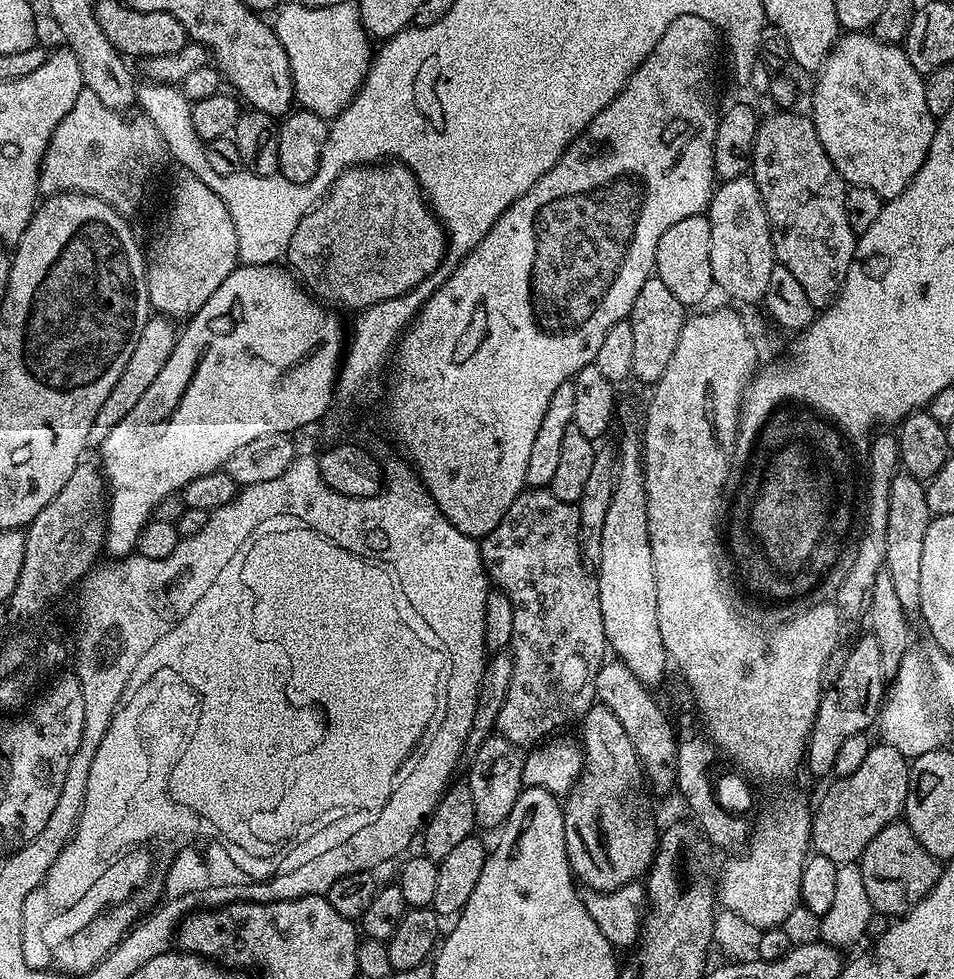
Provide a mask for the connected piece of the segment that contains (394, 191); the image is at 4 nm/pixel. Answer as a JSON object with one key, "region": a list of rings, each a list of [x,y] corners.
{"region":[[[357,164],[345,168],[320,203],[300,219],[290,238],[286,260],[301,285],[317,300],[336,310],[363,310],[383,300],[405,296],[423,280],[435,277],[440,263],[446,260],[446,233],[443,223],[432,211],[424,189],[416,181],[416,175],[405,164]]]}

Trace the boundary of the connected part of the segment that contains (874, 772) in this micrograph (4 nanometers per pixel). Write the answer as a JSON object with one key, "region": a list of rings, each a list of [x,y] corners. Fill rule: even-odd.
{"region":[[[883,742],[873,743],[862,766],[858,766],[854,774],[833,779],[820,805],[814,808],[811,847],[838,866],[857,863],[870,838],[874,838],[878,830],[893,823],[903,813],[909,767],[909,761],[894,750],[894,746]]]}

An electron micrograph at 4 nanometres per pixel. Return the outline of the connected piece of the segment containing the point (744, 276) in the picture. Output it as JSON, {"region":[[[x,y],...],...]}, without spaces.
{"region":[[[751,175],[739,176],[733,180],[725,180],[712,193],[712,202],[706,209],[710,222],[710,266],[712,267],[712,283],[721,288],[728,296],[736,300],[745,300],[752,304],[763,301],[766,285],[770,279],[770,270],[774,263],[772,251],[772,231],[766,214],[766,206],[758,194],[758,186]]]}

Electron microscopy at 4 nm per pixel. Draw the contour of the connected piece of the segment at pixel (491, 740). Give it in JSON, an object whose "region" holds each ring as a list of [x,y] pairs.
{"region":[[[493,734],[478,746],[476,752],[471,753],[472,765],[468,768],[466,783],[474,794],[474,810],[476,822],[481,829],[499,829],[510,810],[514,810],[514,802],[518,802],[520,793],[525,787],[524,756],[521,749],[499,734]]]}

